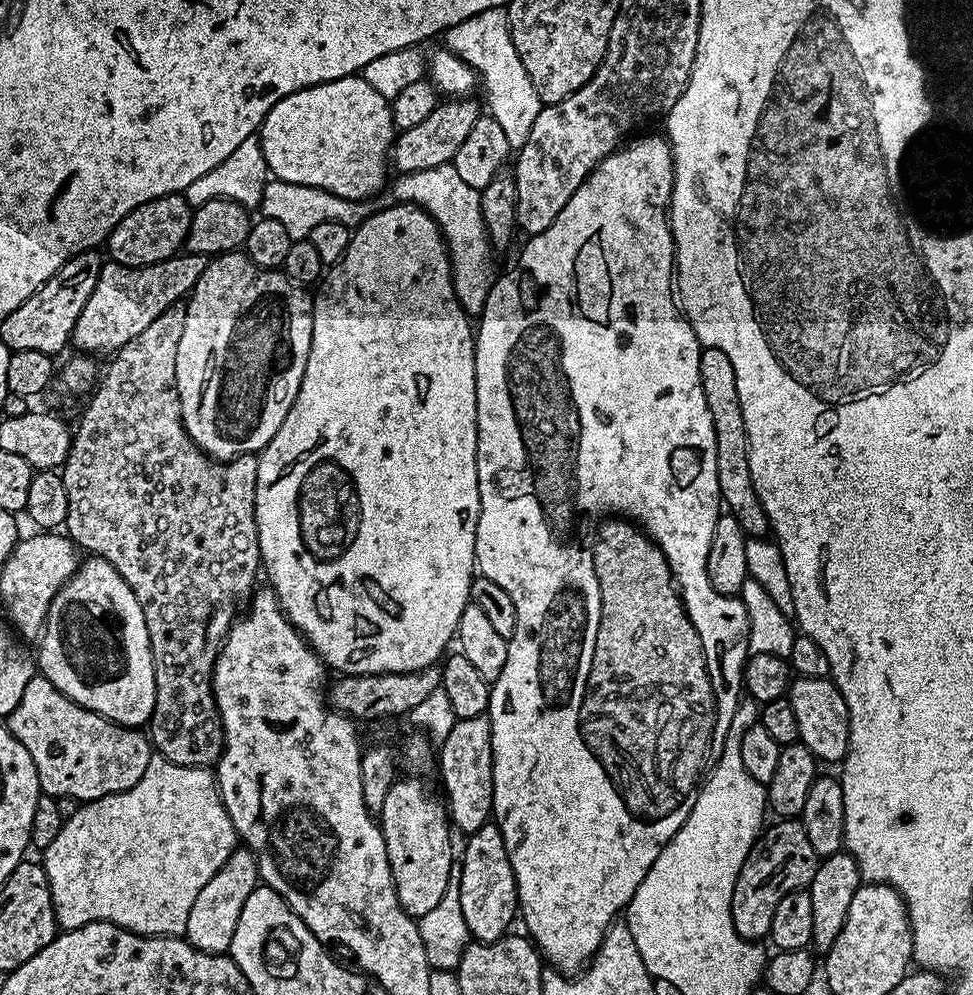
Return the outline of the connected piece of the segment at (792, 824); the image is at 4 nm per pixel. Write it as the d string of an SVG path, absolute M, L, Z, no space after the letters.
M780 818L775 822L769 823L756 837L756 844L738 874L738 882L734 882L732 921L743 940L763 941L772 931L778 902L786 894L807 889L816 873L818 857L814 846L810 846L810 838L806 838L804 825L796 818Z

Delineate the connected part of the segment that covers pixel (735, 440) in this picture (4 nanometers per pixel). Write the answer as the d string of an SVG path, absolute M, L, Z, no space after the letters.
M704 348L700 353L700 377L706 394L706 406L710 406L710 418L714 422L714 442L718 462L718 486L721 501L727 511L738 518L745 536L767 537L770 532L768 516L760 505L758 494L752 485L752 471L748 457L748 435L742 416L744 407L738 402L738 382L730 358L717 348Z

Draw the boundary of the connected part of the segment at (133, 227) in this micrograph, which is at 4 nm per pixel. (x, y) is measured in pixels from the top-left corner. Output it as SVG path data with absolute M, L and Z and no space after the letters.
M183 195L160 196L156 200L145 200L142 206L132 209L122 222L112 225L112 231L107 233L106 245L113 261L117 264L125 264L131 268L141 268L144 264L157 264L163 260L169 260L177 255L185 247L192 221L193 205L184 199Z

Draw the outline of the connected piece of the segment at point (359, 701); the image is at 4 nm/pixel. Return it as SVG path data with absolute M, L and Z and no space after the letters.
M433 666L417 672L398 674L358 674L357 676L335 677L336 681L326 688L326 703L329 708L348 716L351 720L386 720L390 716L407 717L421 701L425 701L434 690L440 687L440 668Z

